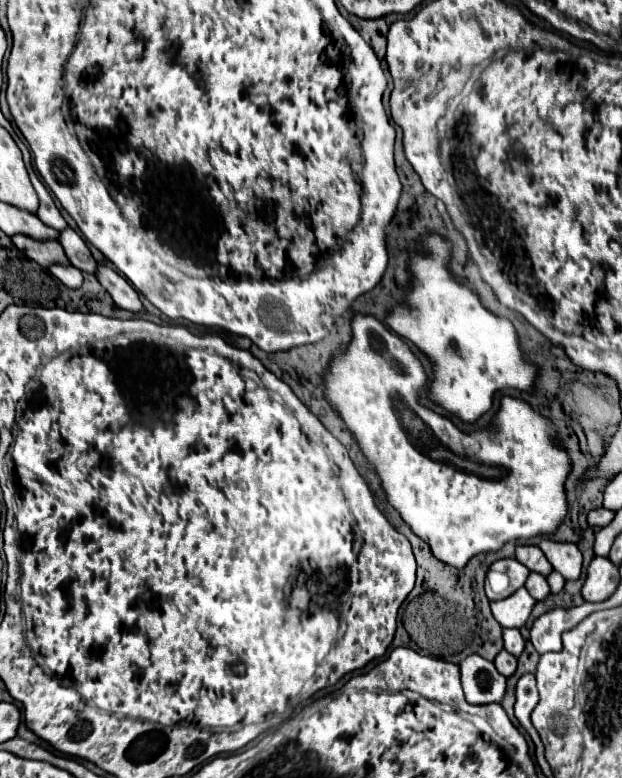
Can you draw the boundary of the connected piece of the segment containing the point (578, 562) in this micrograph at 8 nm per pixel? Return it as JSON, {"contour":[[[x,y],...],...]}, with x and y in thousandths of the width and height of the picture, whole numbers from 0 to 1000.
{"contour":[[[871,693],[868,701],[871,711],[907,744],[929,744],[936,737],[936,711],[923,698],[897,698],[887,693]]]}

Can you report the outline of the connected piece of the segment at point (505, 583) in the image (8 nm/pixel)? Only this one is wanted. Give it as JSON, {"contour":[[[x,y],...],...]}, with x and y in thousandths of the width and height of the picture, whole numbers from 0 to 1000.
{"contour":[[[830,719],[794,721],[781,738],[781,767],[788,772],[814,770],[830,757],[842,754],[842,744],[849,742],[849,737],[852,734]]]}

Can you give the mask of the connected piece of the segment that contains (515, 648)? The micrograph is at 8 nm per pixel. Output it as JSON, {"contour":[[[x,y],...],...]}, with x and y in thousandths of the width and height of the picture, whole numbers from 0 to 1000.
{"contour":[[[807,808],[807,821],[810,821],[810,834],[823,842],[836,842],[842,837],[842,821],[833,808]]]}

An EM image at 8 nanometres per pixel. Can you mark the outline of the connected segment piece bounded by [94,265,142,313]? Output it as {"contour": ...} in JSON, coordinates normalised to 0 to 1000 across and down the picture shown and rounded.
{"contour":[[[158,341],[154,343],[154,359],[158,364],[177,377],[180,387],[196,395],[196,397],[206,397],[206,400],[228,400],[228,389],[222,384],[222,377],[206,366],[203,359],[196,359],[186,348],[180,348],[177,343],[167,343],[167,341]]]}

